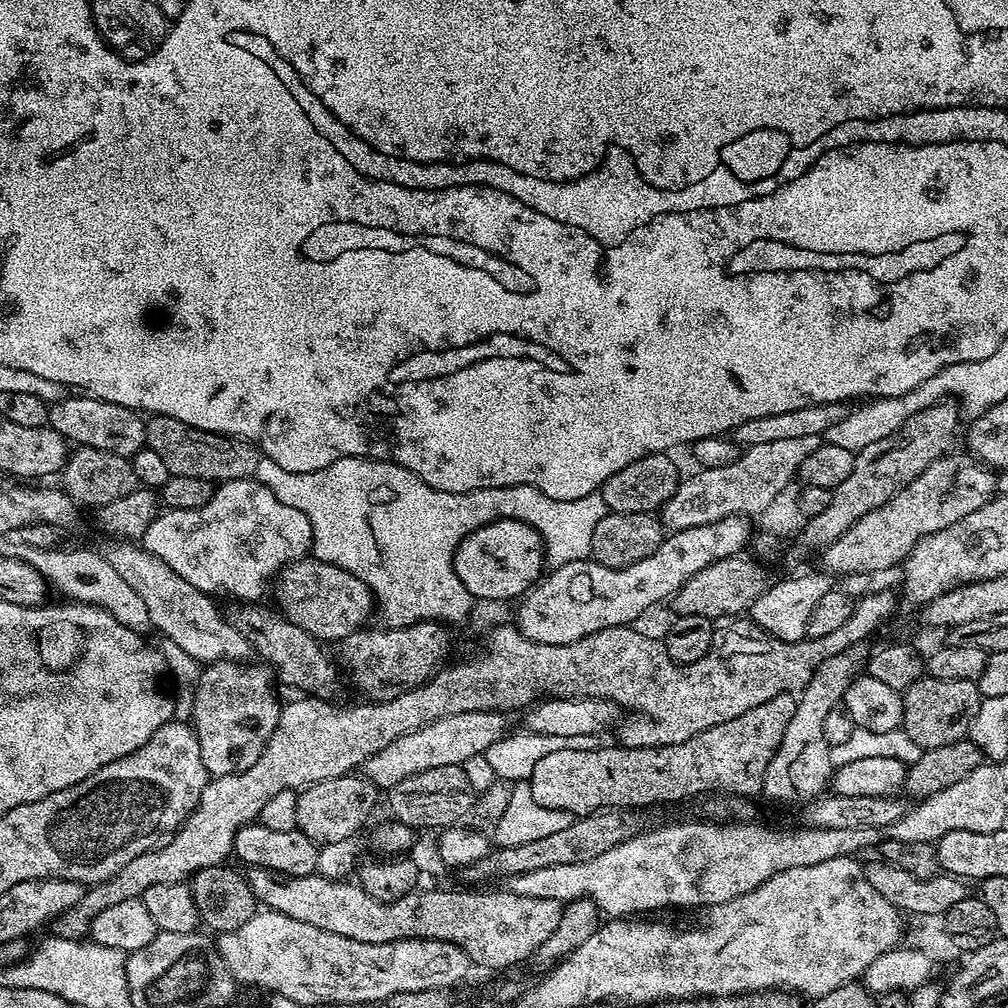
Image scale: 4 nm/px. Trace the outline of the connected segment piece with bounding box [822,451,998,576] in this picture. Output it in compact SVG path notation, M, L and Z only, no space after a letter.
M963 451L955 452L930 462L930 466L926 466L926 470L922 470L922 474L918 474L910 486L898 490L890 502L878 506L878 510L870 510L866 518L858 518L858 522L854 522L854 526L846 530L842 538L823 549L823 567L829 573L840 576L855 572L879 574L895 564L896 567L903 565L910 550L914 550L914 546L924 536L938 534L938 530L954 526L958 518L974 514L978 506L986 506L986 502L998 492L998 488L995 488L996 480L992 477L995 475L971 455Z

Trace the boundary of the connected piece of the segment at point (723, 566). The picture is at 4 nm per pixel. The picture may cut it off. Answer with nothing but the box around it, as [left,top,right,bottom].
[670,555,769,622]

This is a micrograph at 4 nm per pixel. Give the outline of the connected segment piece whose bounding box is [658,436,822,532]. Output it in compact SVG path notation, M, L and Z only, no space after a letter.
M785 438L779 442L762 442L762 446L747 446L730 466L700 468L692 477L681 479L678 490L665 502L658 516L665 529L677 532L694 526L706 526L731 516L759 517L782 490L797 479L802 461L812 451L818 450L822 440L810 438Z

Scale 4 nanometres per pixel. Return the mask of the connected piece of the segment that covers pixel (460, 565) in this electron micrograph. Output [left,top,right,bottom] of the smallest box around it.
[454,520,545,601]

